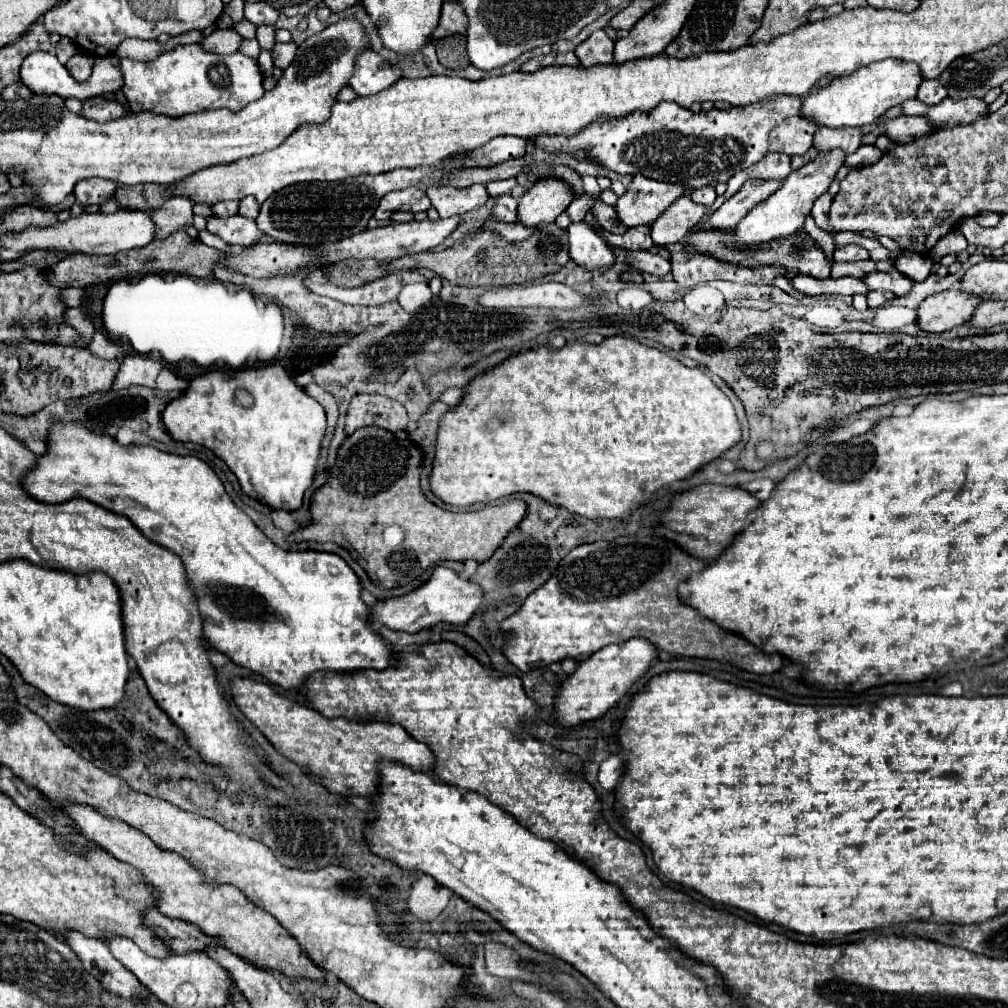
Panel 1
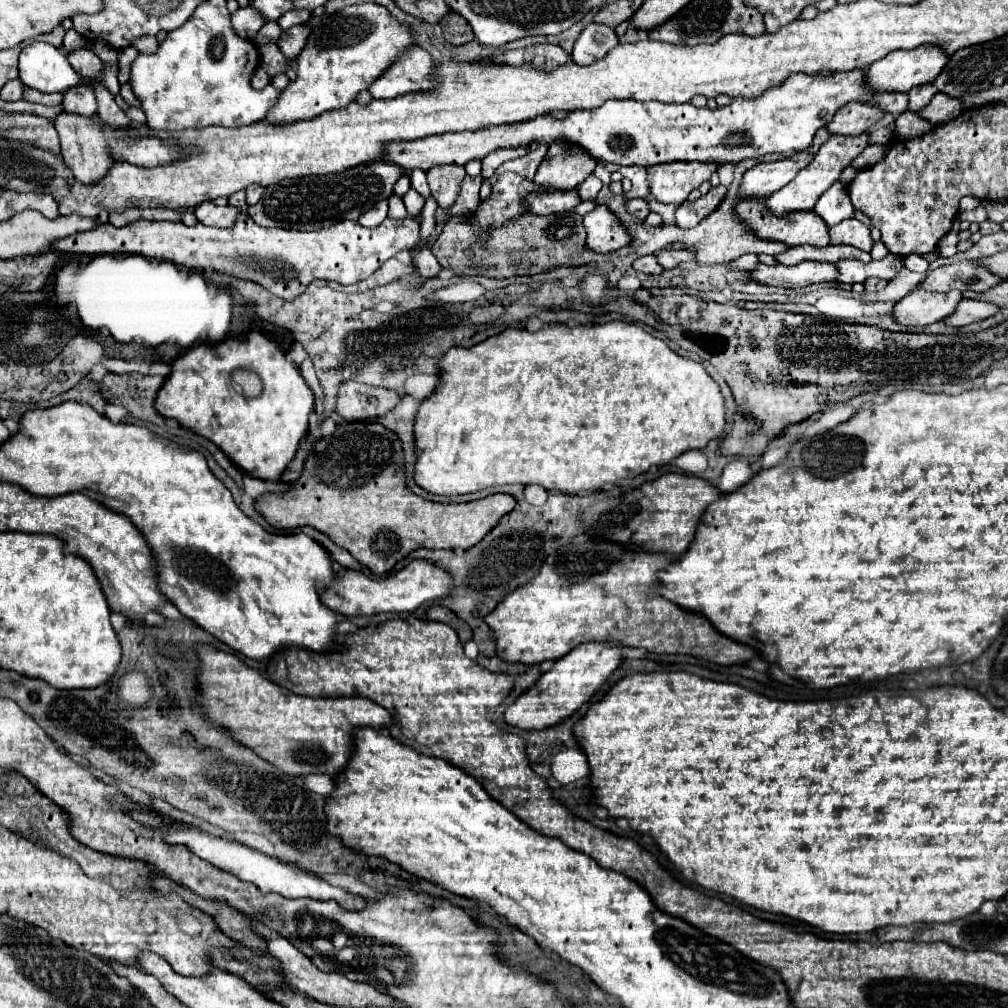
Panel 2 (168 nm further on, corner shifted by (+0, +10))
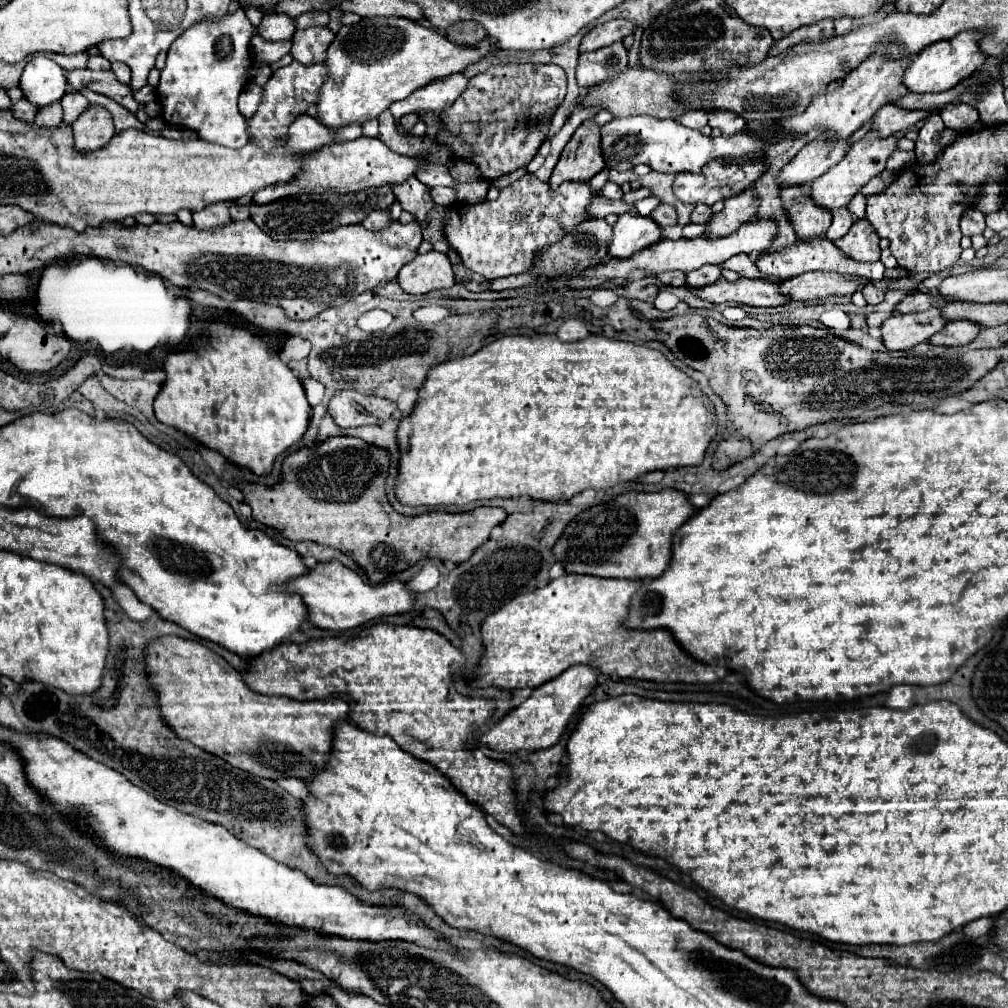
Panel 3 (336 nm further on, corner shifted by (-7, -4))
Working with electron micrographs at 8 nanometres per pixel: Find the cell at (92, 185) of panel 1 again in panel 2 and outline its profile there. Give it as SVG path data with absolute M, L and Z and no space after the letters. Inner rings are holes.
M60 112L54 120L54 126L58 130L61 146L61 156L66 162L66 166L72 170L74 178L82 184L94 184L98 182L108 170L110 170L110 156L106 152L106 142L102 138L102 132L98 128L98 122L94 118L78 116L78 114L68 114Z

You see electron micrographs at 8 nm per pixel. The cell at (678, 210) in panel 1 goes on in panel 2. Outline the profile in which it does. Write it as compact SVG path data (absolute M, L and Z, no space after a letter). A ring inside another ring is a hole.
M716 186L704 198L698 198L694 202L686 200L684 204L680 204L676 214L674 214L676 226L680 226L680 228L694 228L702 218L706 218L720 204L724 194L726 194L726 186Z

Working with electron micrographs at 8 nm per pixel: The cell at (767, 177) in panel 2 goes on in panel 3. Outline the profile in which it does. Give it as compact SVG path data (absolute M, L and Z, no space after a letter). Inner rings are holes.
M821 138L811 140L783 168L783 172L781 172L783 186L811 184L815 178L825 174L833 164L837 164L847 154L849 148L851 148L851 138L849 140L833 140L833 144L821 144Z

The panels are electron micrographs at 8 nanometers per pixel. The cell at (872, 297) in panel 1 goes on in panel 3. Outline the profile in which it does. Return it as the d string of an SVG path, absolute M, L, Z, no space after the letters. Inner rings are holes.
M869 284L869 288L863 288L861 292L863 292L867 304L879 304L879 302L885 298L885 292L879 290L879 288L873 286L873 284Z

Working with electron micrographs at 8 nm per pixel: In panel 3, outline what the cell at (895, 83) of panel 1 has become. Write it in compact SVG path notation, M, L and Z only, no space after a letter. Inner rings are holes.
M959 32L957 36L953 36L953 40L943 40L943 42L939 40L937 44L931 44L929 48L925 48L925 52L921 52L921 56L913 58L911 68L905 72L903 84L907 86L907 90L915 94L951 90L955 84L977 72L987 60L987 56L981 56L981 48L977 48L977 40L981 40L977 32Z

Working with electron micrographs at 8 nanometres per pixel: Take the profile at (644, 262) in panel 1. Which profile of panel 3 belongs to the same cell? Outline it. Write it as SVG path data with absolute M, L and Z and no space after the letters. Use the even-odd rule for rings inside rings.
M703 266L687 274L687 286L691 288L701 288L717 282L721 278L721 268L719 266Z

